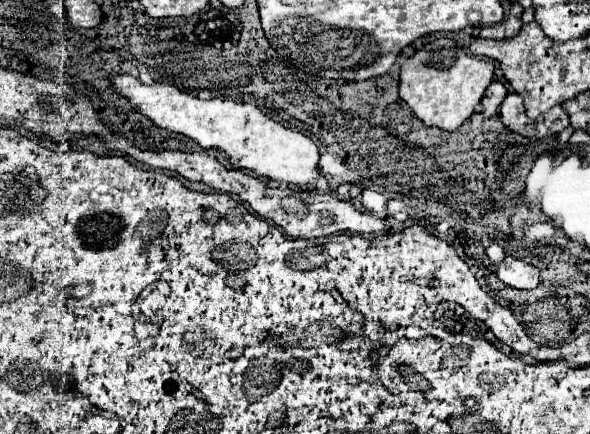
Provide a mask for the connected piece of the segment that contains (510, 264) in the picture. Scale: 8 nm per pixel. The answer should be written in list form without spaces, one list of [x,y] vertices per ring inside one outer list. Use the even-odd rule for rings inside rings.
[[[507,256],[499,264],[497,276],[507,286],[519,288],[519,290],[533,290],[539,284],[539,270],[537,270],[537,266],[527,264],[525,260],[517,260],[513,256]]]

